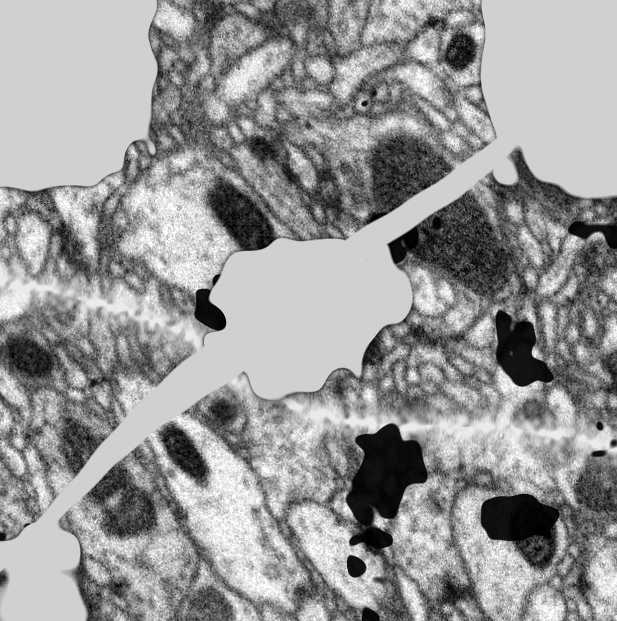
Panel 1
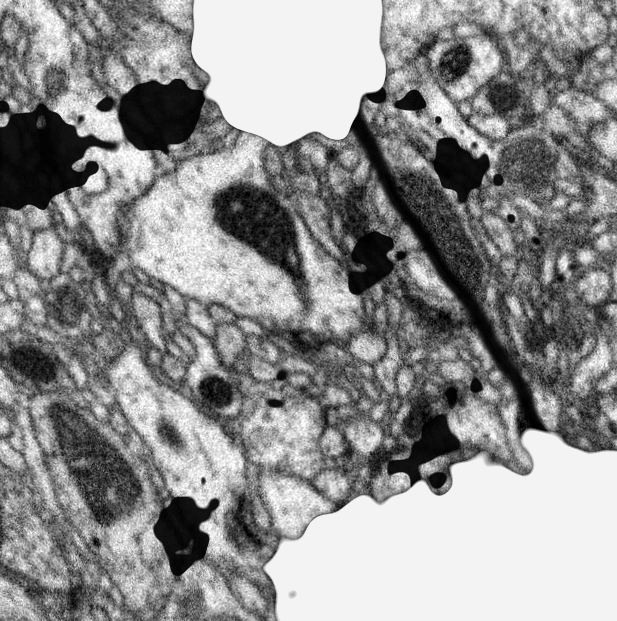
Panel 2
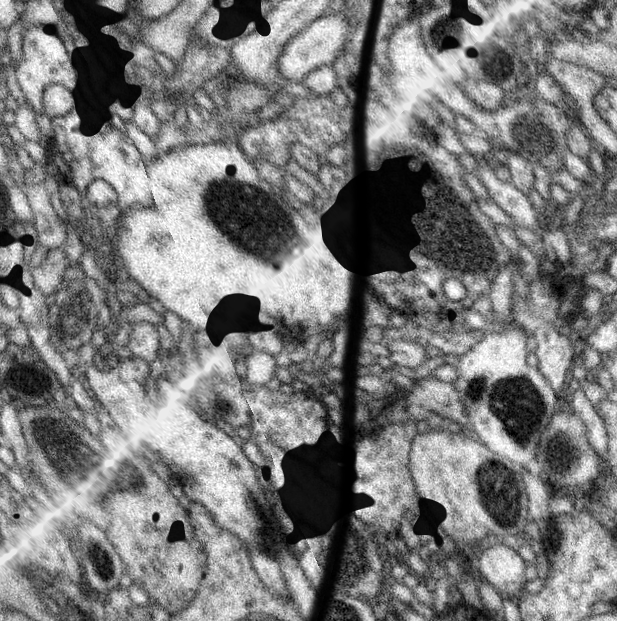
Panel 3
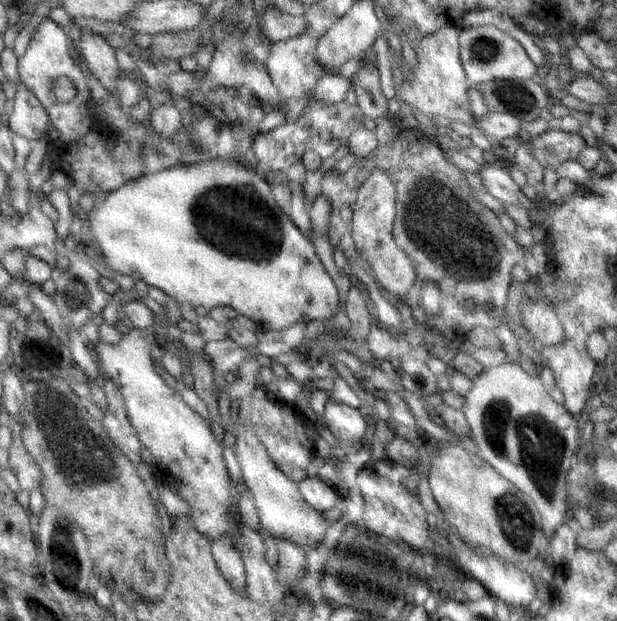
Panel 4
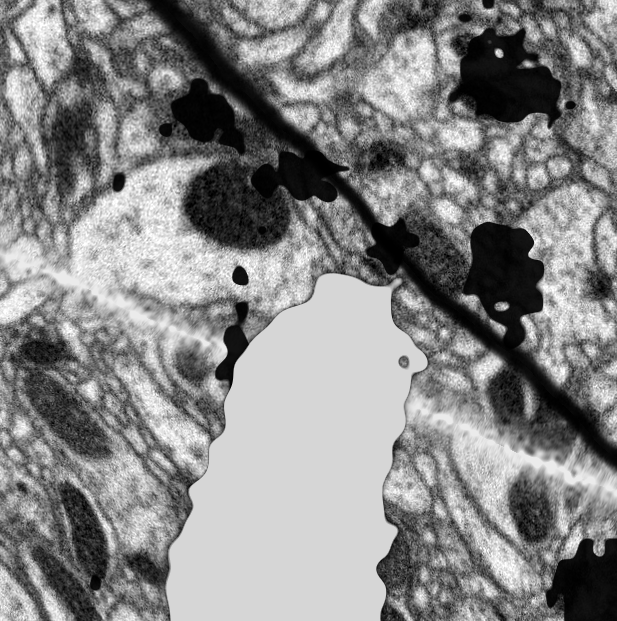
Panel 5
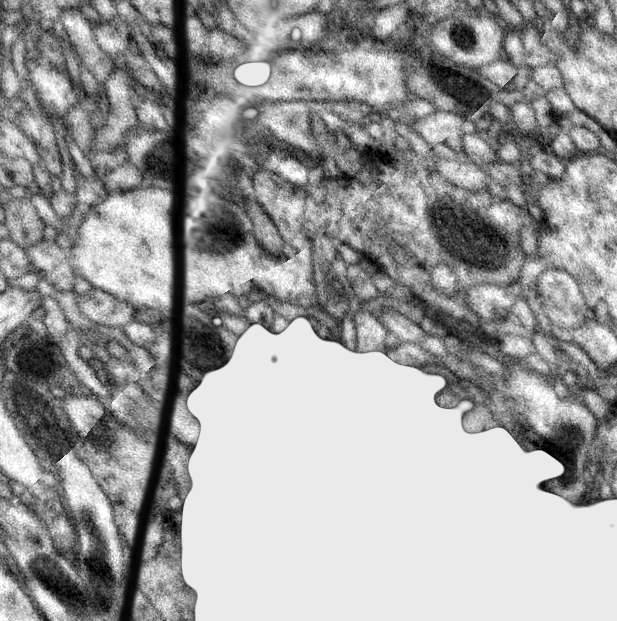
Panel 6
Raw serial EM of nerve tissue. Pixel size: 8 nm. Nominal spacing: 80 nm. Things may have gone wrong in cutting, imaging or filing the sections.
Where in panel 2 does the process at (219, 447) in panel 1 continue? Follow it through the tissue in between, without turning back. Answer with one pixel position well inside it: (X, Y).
(200, 470)

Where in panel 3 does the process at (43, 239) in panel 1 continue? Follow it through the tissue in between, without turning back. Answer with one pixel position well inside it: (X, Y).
(50, 275)

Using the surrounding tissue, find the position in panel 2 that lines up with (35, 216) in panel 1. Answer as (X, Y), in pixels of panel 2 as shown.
(53, 223)

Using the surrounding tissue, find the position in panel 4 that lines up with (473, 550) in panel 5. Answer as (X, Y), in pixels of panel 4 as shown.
(463, 558)

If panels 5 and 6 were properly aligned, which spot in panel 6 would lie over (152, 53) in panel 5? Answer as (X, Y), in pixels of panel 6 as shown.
(143, 104)

